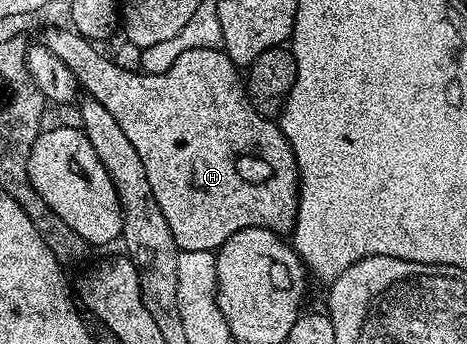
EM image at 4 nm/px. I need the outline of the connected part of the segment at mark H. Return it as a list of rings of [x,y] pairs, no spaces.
[[[73,28],[48,31],[44,38],[44,45],[56,56],[60,56],[60,60],[64,60],[64,64],[68,64],[71,72],[78,77],[79,87],[89,97],[100,100],[100,104],[104,104],[104,108],[108,108],[108,113],[116,120],[116,124],[120,124],[120,128],[124,128],[124,136],[128,136],[132,148],[136,148],[136,152],[140,152],[140,160],[144,160],[144,173],[148,176],[148,184],[152,184],[152,196],[156,196],[156,204],[160,204],[160,212],[164,212],[164,220],[168,220],[168,228],[172,228],[172,240],[176,240],[176,244],[182,250],[191,250],[199,255],[203,252],[217,251],[218,247],[224,244],[224,240],[228,240],[228,236],[253,226],[263,226],[265,230],[270,230],[279,236],[289,235],[293,231],[294,221],[299,214],[298,161],[294,158],[294,153],[284,136],[281,125],[277,121],[266,118],[260,112],[256,112],[256,108],[250,103],[250,97],[246,95],[246,83],[243,75],[240,73],[239,67],[234,65],[234,61],[226,55],[225,50],[192,48],[188,52],[184,52],[184,56],[180,56],[180,60],[176,60],[176,64],[172,64],[172,68],[168,68],[168,72],[163,74],[139,72],[137,74],[134,70],[125,70],[124,67],[109,62],[104,55],[98,54],[97,48],[94,47],[97,45],[91,39],[83,38]]]

